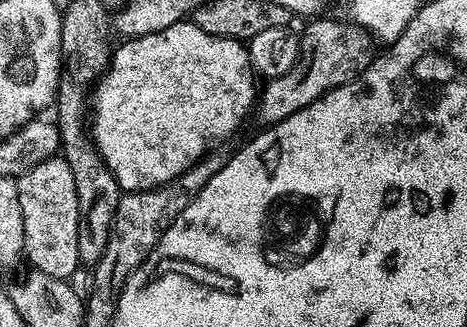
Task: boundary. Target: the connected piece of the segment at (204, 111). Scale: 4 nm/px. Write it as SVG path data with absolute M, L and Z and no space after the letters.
M184 19L173 23L173 27L165 27L165 31L157 31L149 35L132 37L122 42L123 46L116 48L111 54L111 63L106 73L99 78L93 89L93 117L95 113L95 126L92 124L89 129L93 138L93 145L103 157L104 164L108 171L115 176L120 190L128 193L136 193L142 189L152 189L158 185L169 183L177 179L177 175L186 173L189 167L193 167L206 153L212 149L222 146L226 137L231 137L239 129L242 123L253 109L253 102L257 97L256 78L250 63L248 46L241 41L225 39L217 35L209 35L209 31L201 31L201 27L195 25L194 20Z

